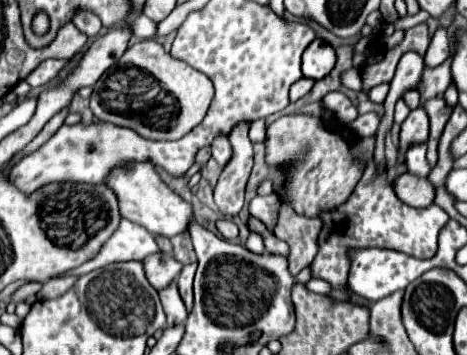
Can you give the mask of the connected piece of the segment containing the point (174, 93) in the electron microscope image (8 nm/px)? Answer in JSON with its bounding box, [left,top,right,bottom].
[91,39,213,139]

